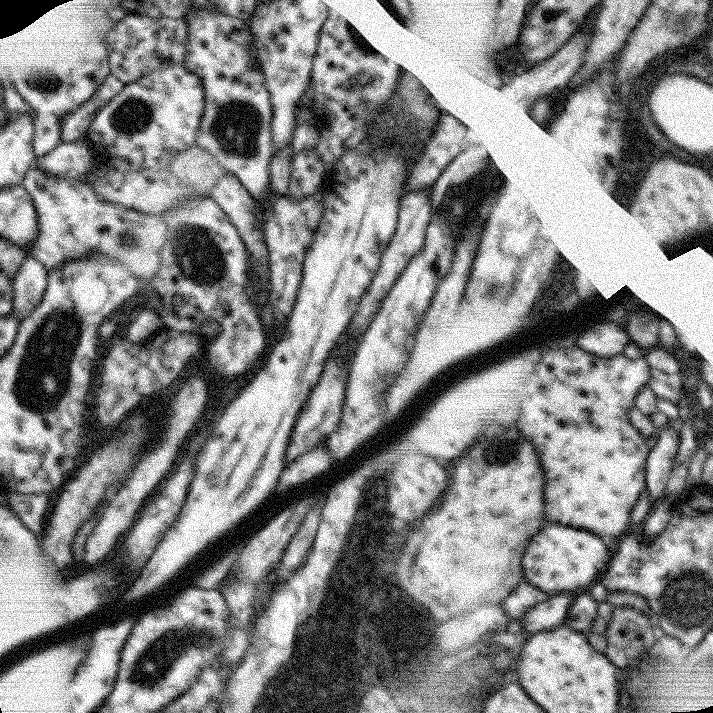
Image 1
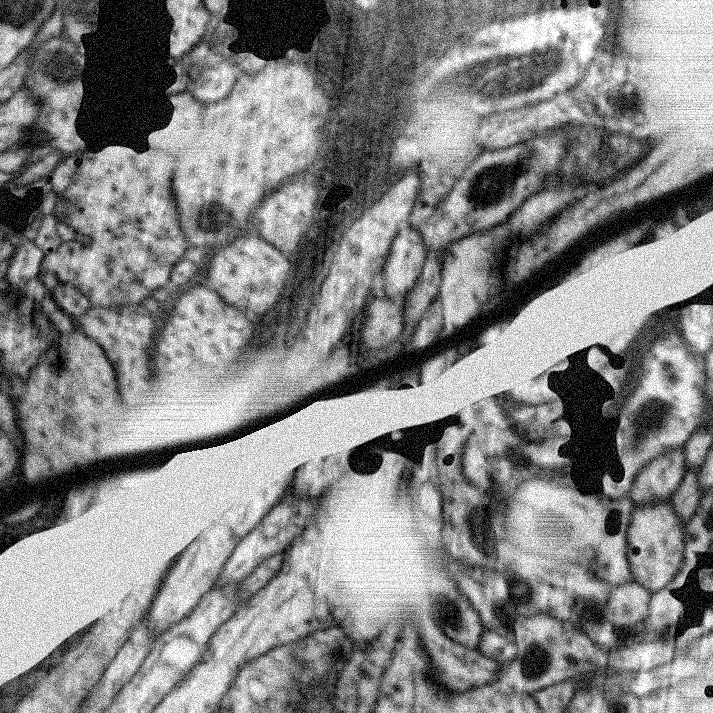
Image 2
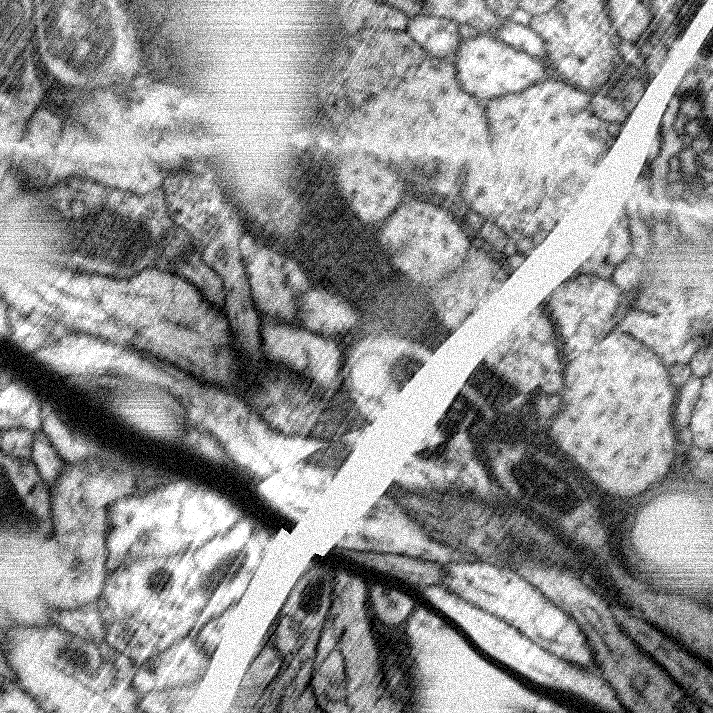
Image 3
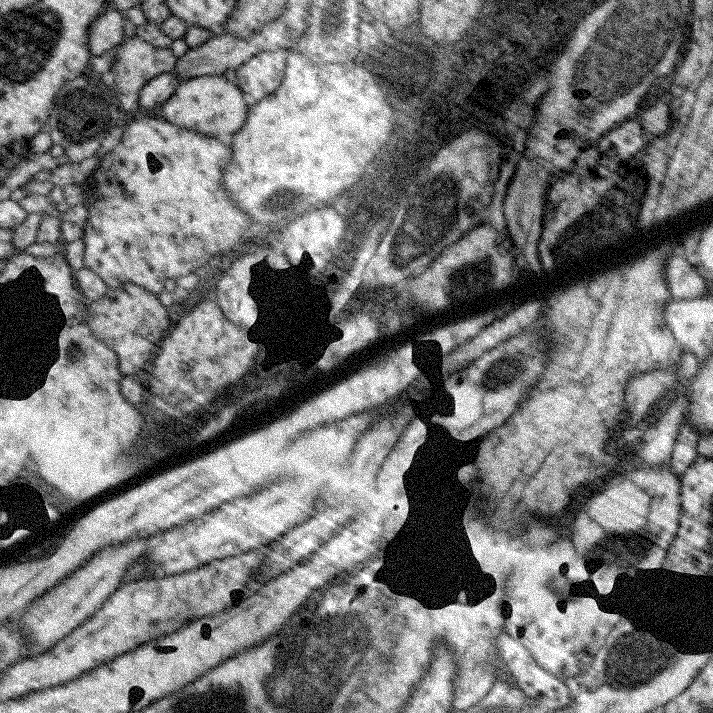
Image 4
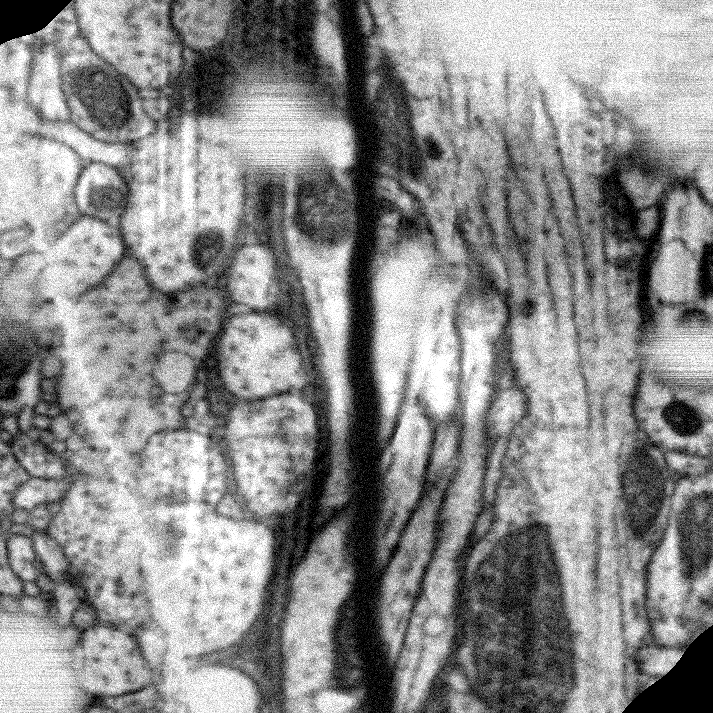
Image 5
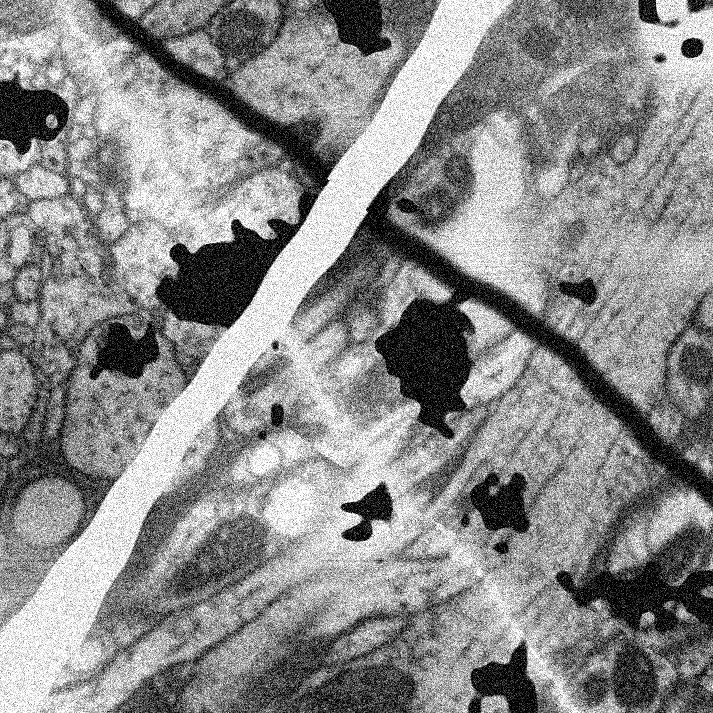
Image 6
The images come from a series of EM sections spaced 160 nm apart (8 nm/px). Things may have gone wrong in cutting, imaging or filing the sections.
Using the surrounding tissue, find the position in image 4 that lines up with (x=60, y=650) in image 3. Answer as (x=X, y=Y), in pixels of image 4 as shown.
(x=644, y=648)

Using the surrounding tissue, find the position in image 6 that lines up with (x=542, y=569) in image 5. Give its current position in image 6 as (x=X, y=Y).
(x=391, y=710)

